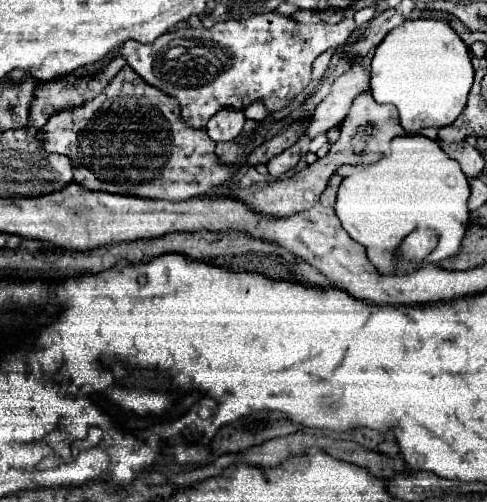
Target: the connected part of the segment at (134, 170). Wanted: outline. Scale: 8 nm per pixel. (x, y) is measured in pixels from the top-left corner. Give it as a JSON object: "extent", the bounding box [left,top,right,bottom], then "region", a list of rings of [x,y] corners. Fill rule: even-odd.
{"extent":[38,65,306,201],"region":[[[126,65],[94,101],[50,117],[38,131],[38,141],[46,153],[64,153],[74,165],[74,181],[86,189],[184,201],[206,195],[214,185],[232,179],[242,167],[268,163],[274,155],[292,147],[304,131],[306,127],[292,125],[254,149],[242,163],[222,163],[214,151],[216,143],[208,137],[206,129],[190,129],[182,121],[178,101],[142,81]]]}

